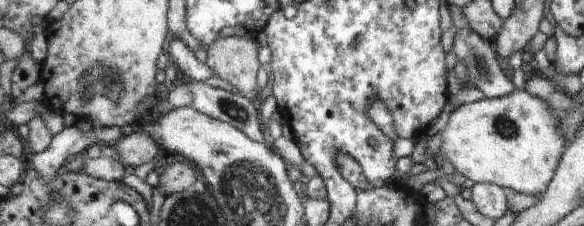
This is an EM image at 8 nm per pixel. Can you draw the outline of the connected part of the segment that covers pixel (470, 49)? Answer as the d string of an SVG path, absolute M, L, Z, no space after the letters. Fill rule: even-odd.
M470 27L458 29L452 50L466 66L467 84L482 90L486 99L506 96L515 89L502 73L494 44Z

